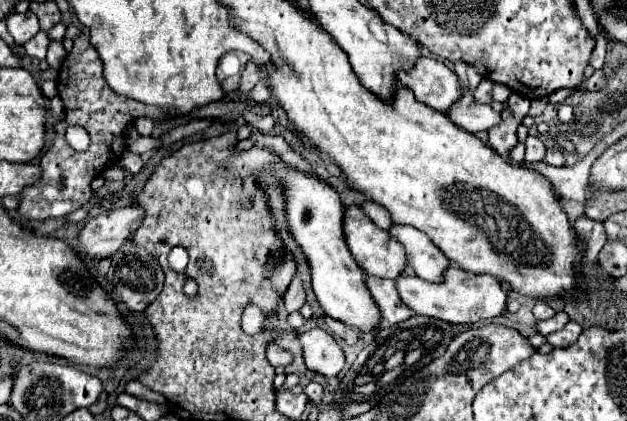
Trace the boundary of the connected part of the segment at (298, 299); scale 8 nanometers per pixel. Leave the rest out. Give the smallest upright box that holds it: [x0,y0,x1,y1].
[285,277,305,313]

